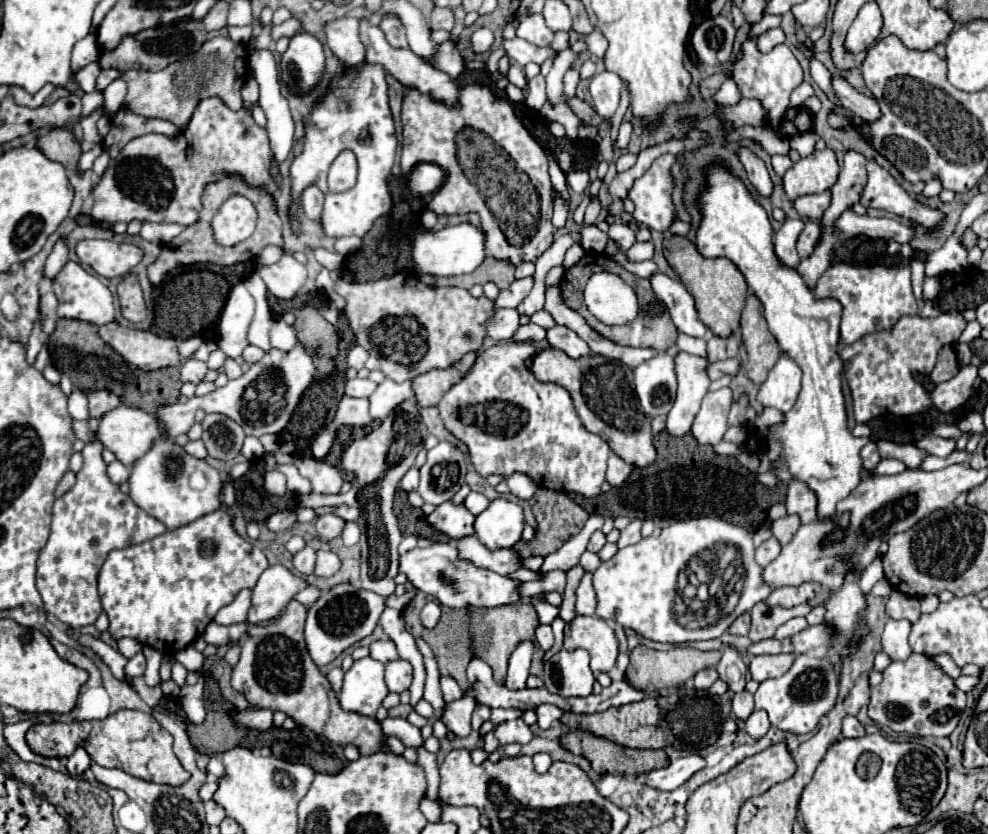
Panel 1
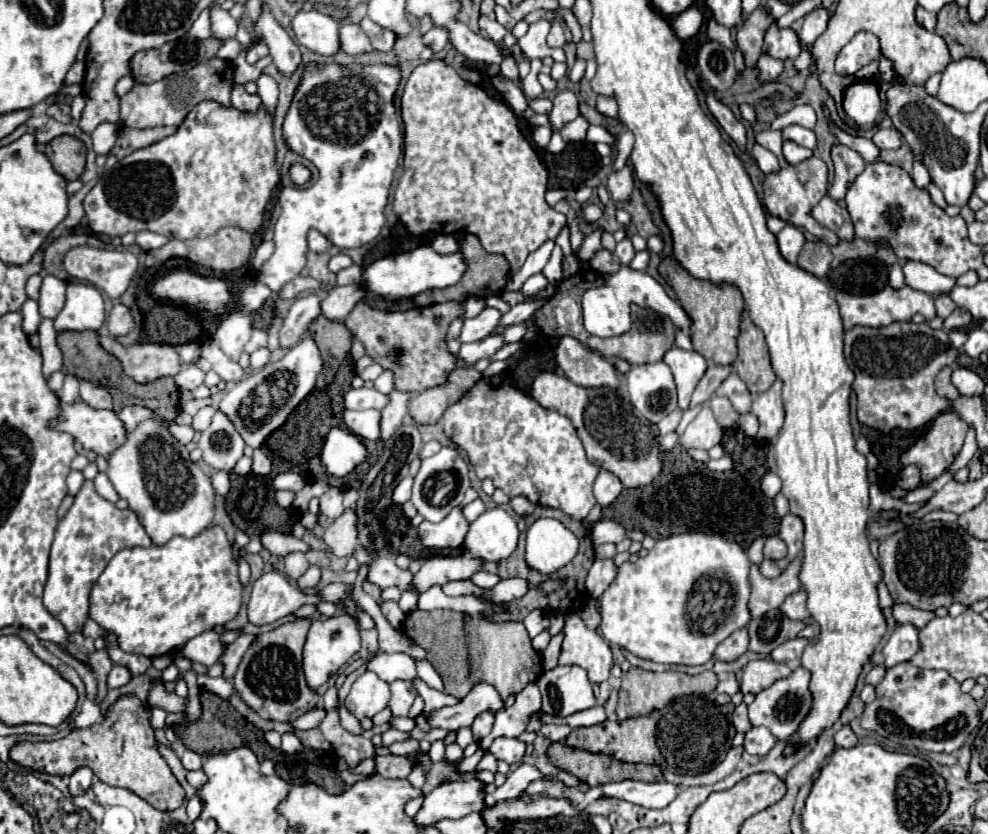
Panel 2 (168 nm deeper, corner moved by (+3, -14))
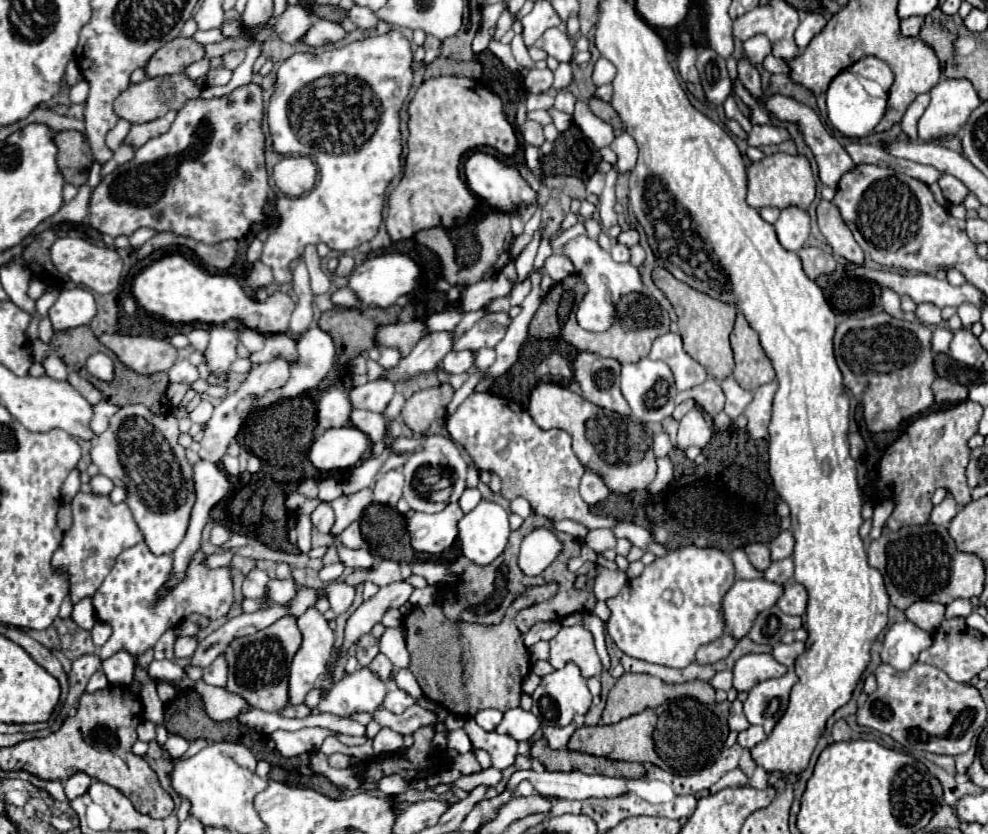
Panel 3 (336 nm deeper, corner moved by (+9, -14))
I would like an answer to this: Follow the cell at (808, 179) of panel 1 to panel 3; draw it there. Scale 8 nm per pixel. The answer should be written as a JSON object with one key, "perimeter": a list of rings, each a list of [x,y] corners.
{"perimeter":[[[772,153],[764,155],[758,163],[752,163],[746,169],[748,175],[748,195],[746,203],[754,209],[762,207],[788,207],[788,205],[798,205],[802,209],[808,209],[816,195],[816,181],[810,169],[810,161],[802,155],[788,155],[788,153]]]}

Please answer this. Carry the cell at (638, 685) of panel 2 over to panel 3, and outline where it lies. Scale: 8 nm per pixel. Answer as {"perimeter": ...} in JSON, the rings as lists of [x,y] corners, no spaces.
{"perimeter":[[[624,673],[616,685],[612,687],[612,691],[608,693],[608,701],[602,713],[602,723],[604,725],[612,725],[618,723],[620,719],[626,719],[630,715],[636,715],[644,709],[654,709],[670,699],[678,699],[678,697],[692,697],[698,699],[700,703],[714,703],[714,689],[710,687],[710,683],[702,683],[702,681],[690,681],[690,683],[680,683],[680,685],[666,685],[660,679],[654,679],[652,675],[634,675],[634,673]]]}

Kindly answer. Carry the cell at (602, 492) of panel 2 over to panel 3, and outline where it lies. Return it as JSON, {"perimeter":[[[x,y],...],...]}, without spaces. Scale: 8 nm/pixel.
{"perimeter":[[[586,471],[582,481],[580,481],[580,495],[582,499],[588,503],[588,505],[594,505],[594,503],[600,503],[608,497],[608,487],[604,485],[602,477],[596,475],[594,471]]]}

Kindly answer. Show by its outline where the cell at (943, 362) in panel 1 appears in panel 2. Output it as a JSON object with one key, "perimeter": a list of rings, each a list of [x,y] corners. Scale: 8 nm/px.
{"perimeter":[[[944,367],[938,375],[936,375],[936,393],[938,395],[942,395],[942,397],[946,397],[946,399],[956,399],[960,393],[958,393],[958,389],[952,385],[952,381],[950,381],[950,373],[952,373],[952,367]]]}

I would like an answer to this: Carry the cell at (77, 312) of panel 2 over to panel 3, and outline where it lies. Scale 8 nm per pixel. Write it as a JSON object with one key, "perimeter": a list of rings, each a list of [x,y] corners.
{"perimeter":[[[82,287],[64,289],[58,301],[50,307],[48,317],[54,331],[64,331],[80,325],[88,325],[96,315],[96,303],[90,291]]]}

